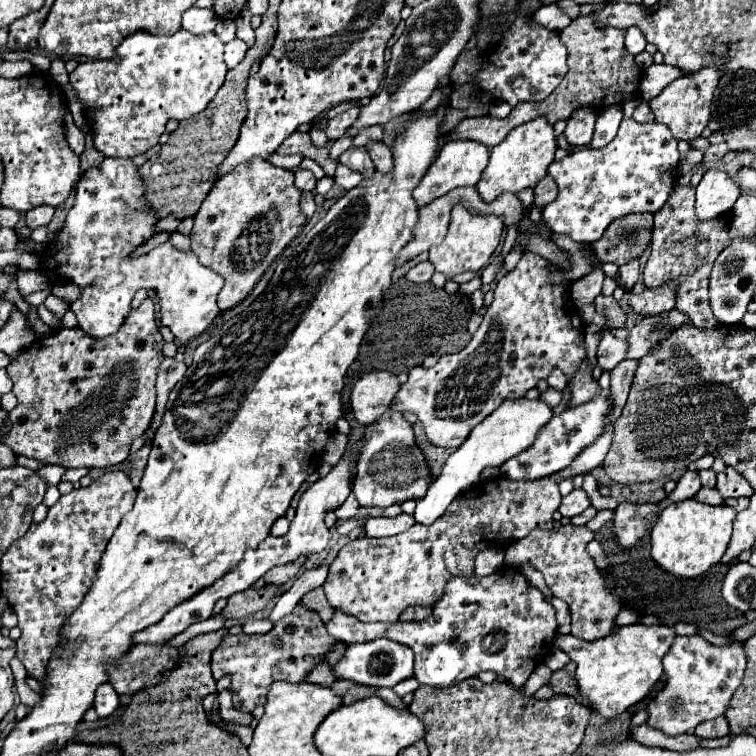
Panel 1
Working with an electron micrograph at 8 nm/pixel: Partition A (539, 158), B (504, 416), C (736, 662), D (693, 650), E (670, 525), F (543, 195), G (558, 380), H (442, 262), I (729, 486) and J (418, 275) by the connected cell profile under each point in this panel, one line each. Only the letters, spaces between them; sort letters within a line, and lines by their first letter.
A
B
C D
E
F
G
H
I
J

